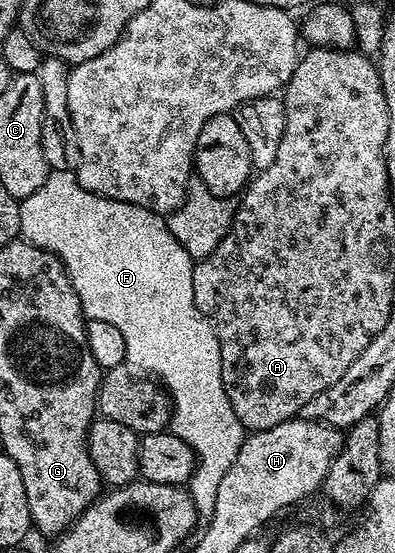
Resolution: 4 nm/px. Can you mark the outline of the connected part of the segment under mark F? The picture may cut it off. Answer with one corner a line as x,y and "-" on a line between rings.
51,172
47,181
41,186
41,190
29,194
29,198
22,200
19,206
19,213
21,214
22,239
38,248
45,248
54,256
59,257
63,267
67,269
67,276
71,279
75,292
79,296
84,317
87,320
104,320
113,326
117,326
117,330
121,330
121,338
125,342
125,350
127,351
126,363
132,369
161,382
162,387
169,393
173,405
169,425
170,431
174,432
176,436
180,436
195,451
195,473
191,475
189,481
191,501
194,502
196,513
200,517
210,517
217,499
217,490
220,489
221,478
233,466
234,459
237,458
238,451
241,450
245,429
241,426
237,414
233,414
233,406
229,406
229,398
225,394
225,386
221,382
221,350
217,342
217,334
213,334
213,326
203,317
201,310
197,310
195,305
195,299
193,298
193,270
195,269
195,264
191,259
191,255
183,249
181,242
177,242
177,238
173,238
173,234
167,229
167,221
162,215
144,208
138,208
132,204
126,204
120,200
107,200
104,196
94,196
94,194
86,192
80,186
76,173
73,172

